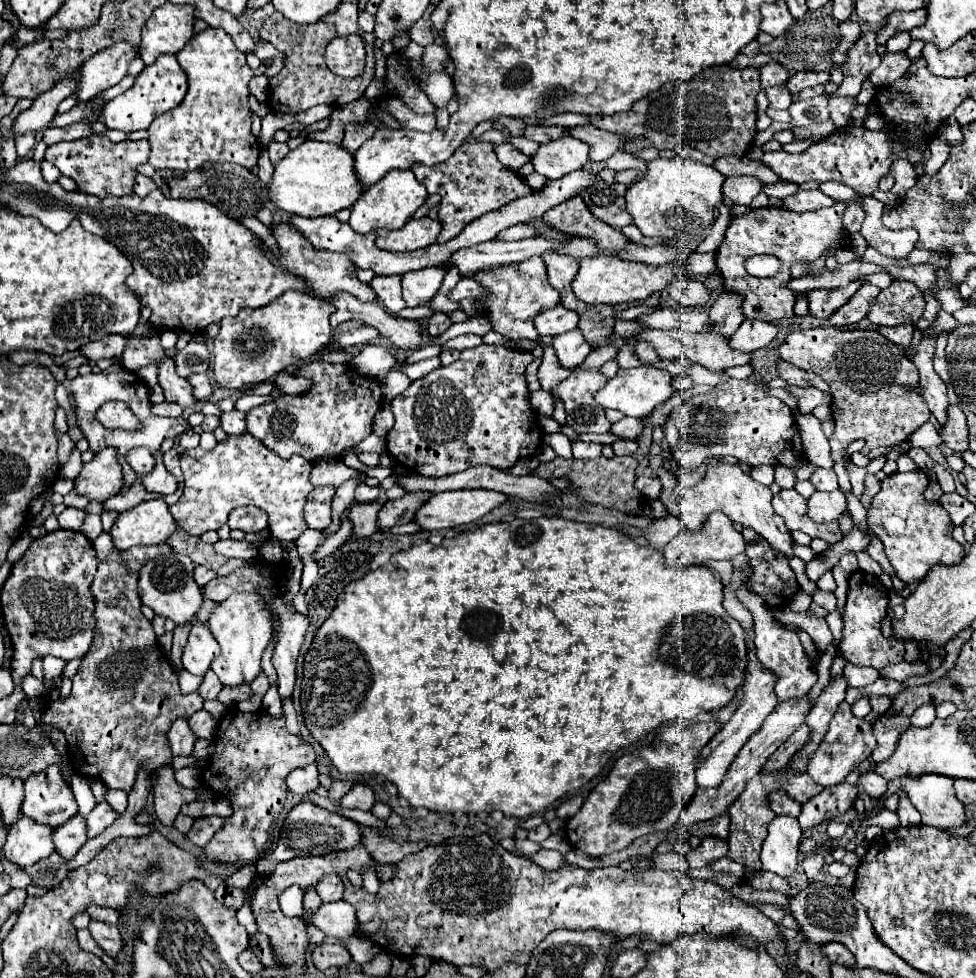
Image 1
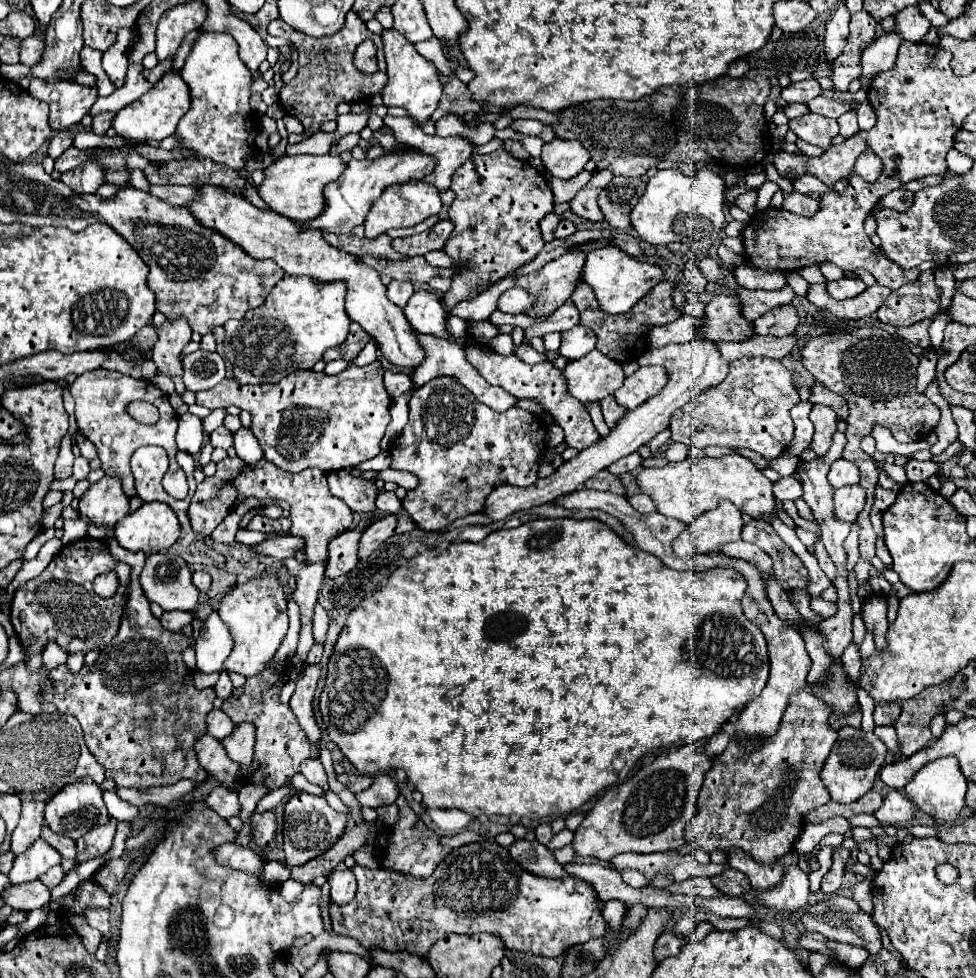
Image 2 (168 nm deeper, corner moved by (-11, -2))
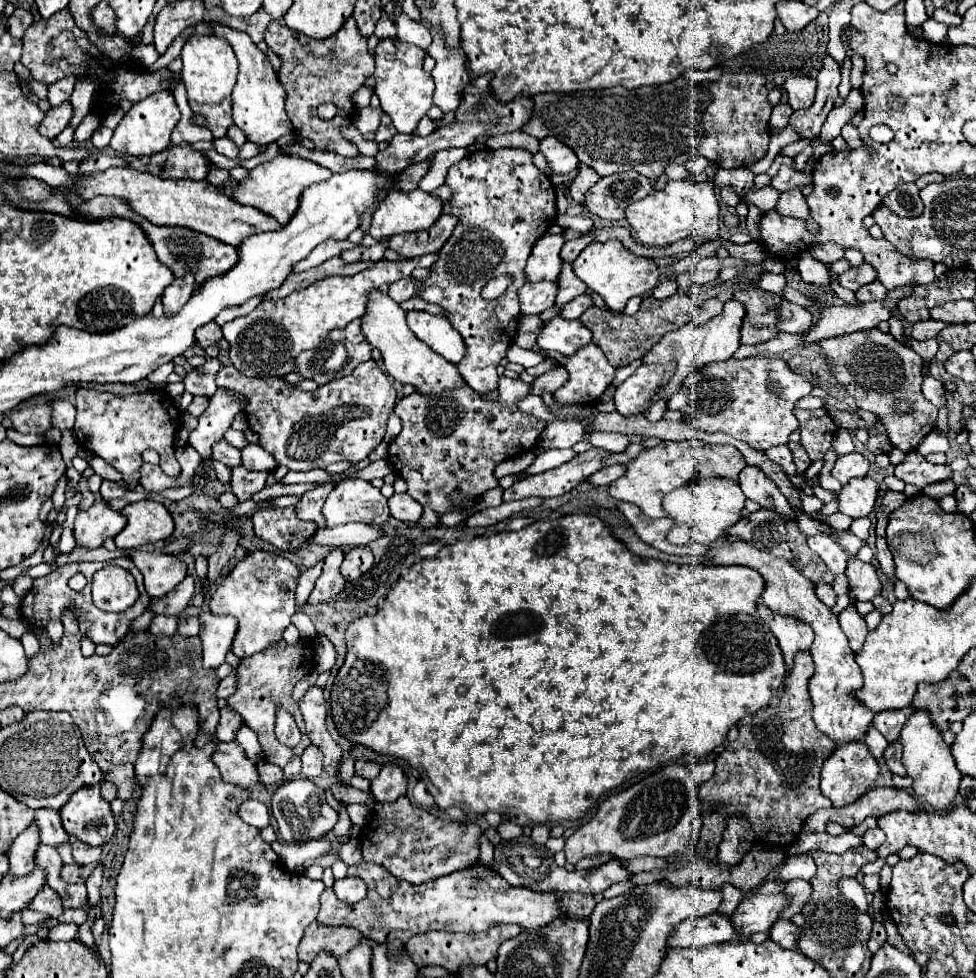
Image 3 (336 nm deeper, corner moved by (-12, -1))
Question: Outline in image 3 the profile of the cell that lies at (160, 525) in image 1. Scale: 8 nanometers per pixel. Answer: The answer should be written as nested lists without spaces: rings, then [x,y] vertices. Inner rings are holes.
[[[140,500],[134,504],[128,504],[122,508],[122,514],[126,516],[126,528],[114,538],[118,548],[138,548],[144,544],[156,544],[156,542],[164,542],[170,538],[170,534],[174,532],[174,522],[170,512],[156,500]]]

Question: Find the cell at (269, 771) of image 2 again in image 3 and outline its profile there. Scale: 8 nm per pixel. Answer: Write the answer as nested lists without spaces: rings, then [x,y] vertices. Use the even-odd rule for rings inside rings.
[[[280,640],[272,646],[268,646],[266,650],[256,652],[256,654],[252,654],[240,662],[240,666],[238,666],[238,678],[240,678],[238,690],[234,696],[228,698],[228,704],[236,712],[240,712],[240,716],[244,716],[246,726],[256,732],[260,746],[262,746],[262,752],[264,752],[264,758],[270,764],[276,764],[280,768],[284,768],[294,754],[302,754],[304,748],[310,744],[310,738],[304,732],[304,720],[302,720],[302,714],[298,710],[298,702],[294,702],[294,698],[292,698],[292,690],[300,678],[304,678],[306,674],[312,672],[312,664],[314,664],[312,656],[314,656],[314,648],[312,648],[310,640],[300,640],[294,646]],[[276,704],[282,704],[294,718],[298,718],[298,728],[302,732],[302,740],[296,748],[288,748],[288,746],[280,744],[276,734],[274,734],[274,722],[276,722],[276,718],[274,718],[276,708],[274,706]]]

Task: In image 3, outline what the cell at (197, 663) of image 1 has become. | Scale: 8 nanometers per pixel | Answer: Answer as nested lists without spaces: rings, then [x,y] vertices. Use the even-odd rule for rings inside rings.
[[[212,612],[200,614],[200,640],[204,648],[204,668],[218,668],[236,636],[234,616],[216,616]]]

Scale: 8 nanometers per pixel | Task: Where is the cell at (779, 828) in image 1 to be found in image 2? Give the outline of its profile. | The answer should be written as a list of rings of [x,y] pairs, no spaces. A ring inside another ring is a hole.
[[[797,863],[783,867],[783,881],[773,891],[763,891],[755,899],[757,905],[771,907],[775,911],[799,911],[807,905],[809,899],[809,873],[803,871]]]

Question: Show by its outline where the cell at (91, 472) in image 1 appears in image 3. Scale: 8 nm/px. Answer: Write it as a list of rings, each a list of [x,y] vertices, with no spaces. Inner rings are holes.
[[[98,500],[88,510],[78,512],[74,520],[74,538],[76,546],[82,548],[100,548],[106,538],[114,538],[122,532],[126,520],[120,512],[114,512],[108,502]]]

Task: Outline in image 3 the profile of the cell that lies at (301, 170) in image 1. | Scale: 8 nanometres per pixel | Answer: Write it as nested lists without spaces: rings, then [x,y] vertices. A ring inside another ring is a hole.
[[[278,156],[272,162],[258,164],[248,172],[244,180],[238,182],[238,186],[232,190],[232,200],[244,206],[252,206],[272,218],[276,218],[280,224],[288,224],[288,220],[294,216],[300,200],[300,192],[308,188],[310,184],[328,180],[332,172],[312,160],[296,158],[296,156]]]

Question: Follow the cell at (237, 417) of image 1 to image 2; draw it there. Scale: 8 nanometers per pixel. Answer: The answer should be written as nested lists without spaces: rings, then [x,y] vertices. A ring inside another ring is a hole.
[[[241,427],[235,433],[235,449],[237,449],[237,455],[247,463],[255,463],[263,457],[259,441],[255,439],[255,435],[249,427]]]

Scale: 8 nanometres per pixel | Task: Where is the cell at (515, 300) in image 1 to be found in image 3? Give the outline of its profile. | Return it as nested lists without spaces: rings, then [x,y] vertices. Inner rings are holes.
[[[594,228],[590,230],[590,232],[586,232],[584,236],[580,236],[580,238],[574,238],[574,240],[568,240],[564,246],[562,246],[562,252],[560,252],[560,256],[562,256],[562,260],[568,260],[568,262],[574,262],[576,260],[576,256],[590,244],[590,242],[594,242]]]

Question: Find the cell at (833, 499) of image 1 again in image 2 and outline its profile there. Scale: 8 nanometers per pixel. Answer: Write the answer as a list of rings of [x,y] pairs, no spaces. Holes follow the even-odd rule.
[[[859,485],[837,489],[833,493],[833,505],[835,505],[833,511],[835,519],[853,523],[865,505],[865,491]]]

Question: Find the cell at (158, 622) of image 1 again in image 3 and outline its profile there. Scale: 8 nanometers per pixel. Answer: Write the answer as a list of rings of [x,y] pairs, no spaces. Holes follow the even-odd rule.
[[[154,616],[148,632],[154,636],[172,636],[178,626],[178,616]]]

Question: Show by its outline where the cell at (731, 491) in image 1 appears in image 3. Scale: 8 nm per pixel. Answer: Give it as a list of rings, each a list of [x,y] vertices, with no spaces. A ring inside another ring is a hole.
[[[700,440],[662,442],[654,448],[644,448],[638,458],[628,462],[624,476],[608,486],[608,494],[616,500],[636,504],[648,518],[662,518],[662,498],[680,484],[686,484],[694,476],[728,476],[738,480],[738,474],[744,466],[746,462],[734,446],[714,446]]]

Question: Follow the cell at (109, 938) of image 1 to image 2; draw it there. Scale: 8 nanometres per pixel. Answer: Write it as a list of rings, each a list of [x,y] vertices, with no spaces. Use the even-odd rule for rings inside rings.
[[[87,909],[81,915],[87,917],[87,921],[89,921],[91,927],[95,927],[97,931],[101,931],[101,935],[103,935],[105,941],[109,941],[109,937],[111,937],[111,925],[107,921],[107,911],[105,909]]]

